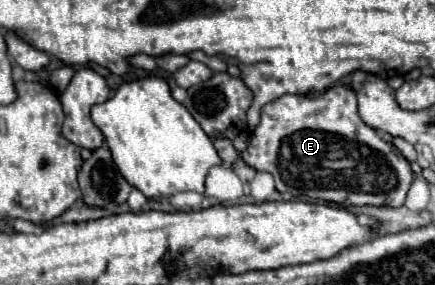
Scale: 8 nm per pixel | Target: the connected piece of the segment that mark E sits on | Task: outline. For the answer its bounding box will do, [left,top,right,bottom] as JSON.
[241,85,415,207]

